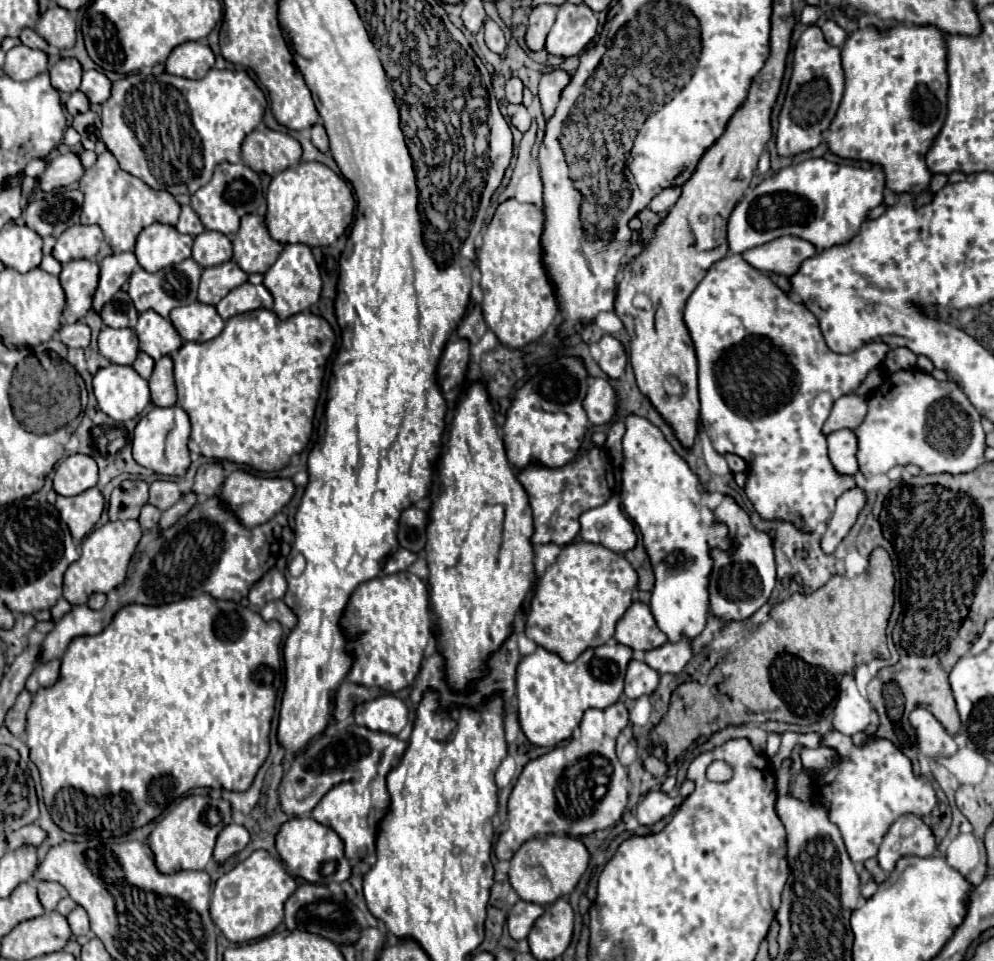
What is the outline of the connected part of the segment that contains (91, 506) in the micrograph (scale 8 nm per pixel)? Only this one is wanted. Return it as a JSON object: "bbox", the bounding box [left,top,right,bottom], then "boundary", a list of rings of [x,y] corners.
{"bbox":[55,488,105,544],"boundary":[[[89,488],[71,498],[57,496],[57,502],[55,502],[55,508],[61,514],[61,520],[69,526],[71,536],[77,544],[99,522],[103,506],[105,506],[105,500],[97,488]]]}

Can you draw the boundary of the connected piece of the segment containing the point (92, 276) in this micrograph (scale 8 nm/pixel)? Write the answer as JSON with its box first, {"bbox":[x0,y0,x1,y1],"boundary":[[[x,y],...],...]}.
{"bbox":[59,258,99,324],"boundary":[[[81,258],[75,262],[67,262],[67,266],[63,266],[59,280],[67,296],[63,316],[69,324],[81,320],[89,312],[93,294],[97,290],[97,278],[99,278],[97,262]]]}

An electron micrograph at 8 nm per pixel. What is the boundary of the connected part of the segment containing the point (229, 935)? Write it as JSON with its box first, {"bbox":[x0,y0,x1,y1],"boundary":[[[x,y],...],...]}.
{"bbox":[209,850,295,942],"boundary":[[[255,850],[249,858],[225,872],[213,888],[209,904],[213,924],[229,942],[249,942],[267,936],[283,920],[283,904],[295,892],[295,880],[287,874],[283,864],[271,858],[265,850]]]}

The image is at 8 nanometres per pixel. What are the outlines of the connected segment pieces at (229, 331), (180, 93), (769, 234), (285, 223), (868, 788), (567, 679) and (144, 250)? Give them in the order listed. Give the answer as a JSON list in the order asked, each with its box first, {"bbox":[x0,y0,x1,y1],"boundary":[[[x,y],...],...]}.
[{"bbox":[173,308,335,472],"boundary":[[[263,308],[229,318],[223,332],[209,342],[185,342],[173,354],[173,362],[177,406],[189,414],[193,428],[189,450],[213,460],[247,464],[259,472],[277,472],[285,468],[291,456],[305,450],[311,438],[325,364],[333,346],[335,332],[325,318],[299,312],[287,320],[279,320],[273,310]]]},{"bbox":[101,68,267,196],"boundary":[[[211,68],[201,80],[179,78],[167,72],[159,76],[137,72],[113,82],[111,98],[103,104],[101,138],[117,158],[119,166],[131,176],[141,178],[155,190],[167,190],[173,196],[191,196],[211,180],[217,164],[235,164],[241,160],[241,142],[263,120],[267,105],[265,94],[245,70]]]},{"bbox":[729,158,885,254],"boundary":[[[809,158],[785,166],[755,188],[749,188],[737,202],[729,216],[729,250],[741,254],[785,234],[811,242],[817,252],[837,244],[847,244],[855,234],[859,234],[869,210],[883,202],[883,192],[885,174],[879,164],[863,170],[849,164],[835,164],[825,158]]]},{"bbox":[267,162,355,246],"boundary":[[[303,162],[289,166],[273,176],[267,190],[267,230],[279,244],[305,244],[305,246],[329,246],[333,244],[353,222],[355,198],[347,182],[331,168],[319,162]]]},{"bbox":[819,732,935,862],"boundary":[[[829,732],[823,746],[831,746],[839,754],[839,762],[825,770],[819,778],[819,800],[829,810],[831,822],[841,830],[843,842],[853,862],[877,856],[879,844],[889,826],[903,814],[927,816],[935,804],[935,792],[925,778],[915,778],[909,758],[889,740],[869,738],[867,744],[855,746],[849,736]]]},{"bbox":[517,644,633,748],"boundary":[[[603,644],[585,650],[575,662],[565,664],[557,654],[537,648],[517,666],[519,724],[527,740],[535,746],[553,748],[571,738],[587,708],[607,708],[623,694],[623,678],[633,650],[623,644]]]},{"bbox":[135,222,193,272],"boundary":[[[155,222],[143,228],[137,236],[135,256],[141,268],[145,268],[147,272],[157,272],[189,258],[191,246],[193,236],[177,232],[175,226]]]}]

